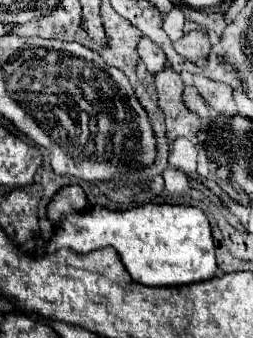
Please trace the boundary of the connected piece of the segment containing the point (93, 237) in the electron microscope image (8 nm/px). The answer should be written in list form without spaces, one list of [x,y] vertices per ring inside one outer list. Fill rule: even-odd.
[[[140,205],[128,211],[110,211],[104,207],[94,207],[92,211],[78,213],[64,221],[62,229],[54,233],[52,241],[44,243],[38,239],[38,253],[44,251],[56,251],[60,247],[68,247],[68,243],[74,243],[74,253],[88,253],[102,247],[114,247],[126,271],[132,275],[134,281],[144,285],[188,285],[196,281],[208,281],[216,277],[216,259],[214,259],[214,243],[210,233],[210,223],[206,215],[198,207],[178,207],[178,205]]]

